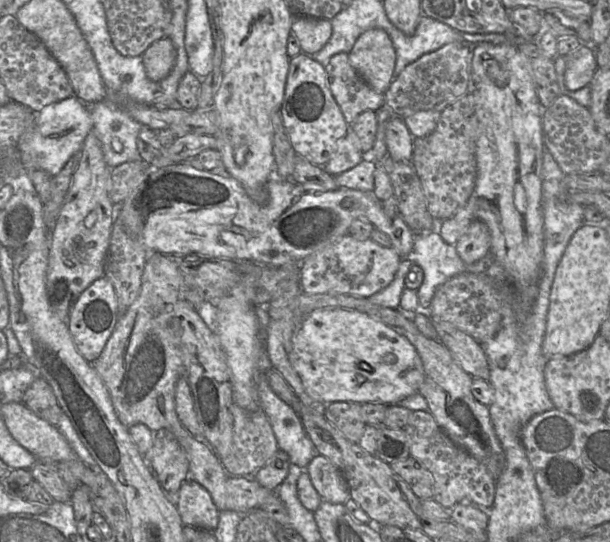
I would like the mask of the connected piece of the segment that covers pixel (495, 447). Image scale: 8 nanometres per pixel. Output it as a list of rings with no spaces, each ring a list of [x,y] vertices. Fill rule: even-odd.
[[[412,320],[403,322],[403,327],[392,328],[409,340],[421,358],[425,378],[418,393],[425,398],[438,426],[453,443],[481,462],[496,481],[505,468],[505,454],[493,427],[488,406],[479,403],[471,392],[473,377],[460,367],[446,346],[439,340],[425,337]]]

